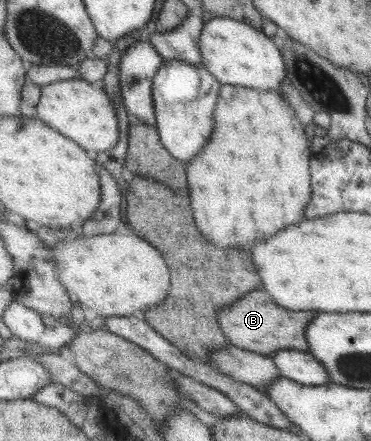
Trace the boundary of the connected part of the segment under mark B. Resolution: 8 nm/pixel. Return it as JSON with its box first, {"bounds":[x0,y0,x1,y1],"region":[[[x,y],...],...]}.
{"bounds":[218,290,318,355],"region":[[[255,290],[243,296],[241,300],[234,301],[226,308],[221,308],[218,320],[222,325],[230,343],[234,346],[251,350],[263,355],[271,355],[279,350],[310,351],[310,342],[306,338],[306,329],[318,311],[285,309],[279,305],[267,290]]]}

